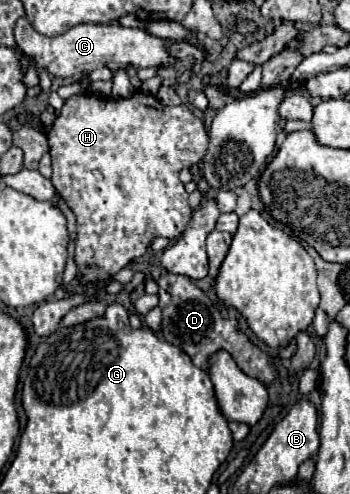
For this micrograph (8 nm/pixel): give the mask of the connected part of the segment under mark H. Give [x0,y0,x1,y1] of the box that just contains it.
[47,92,207,284]

